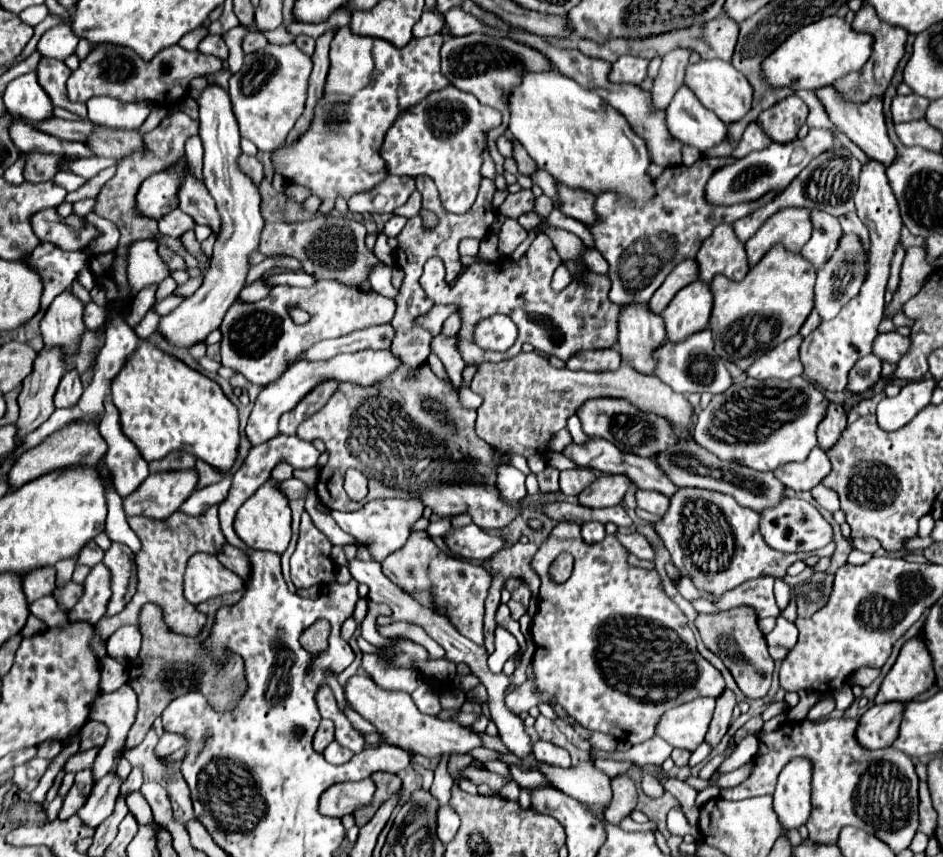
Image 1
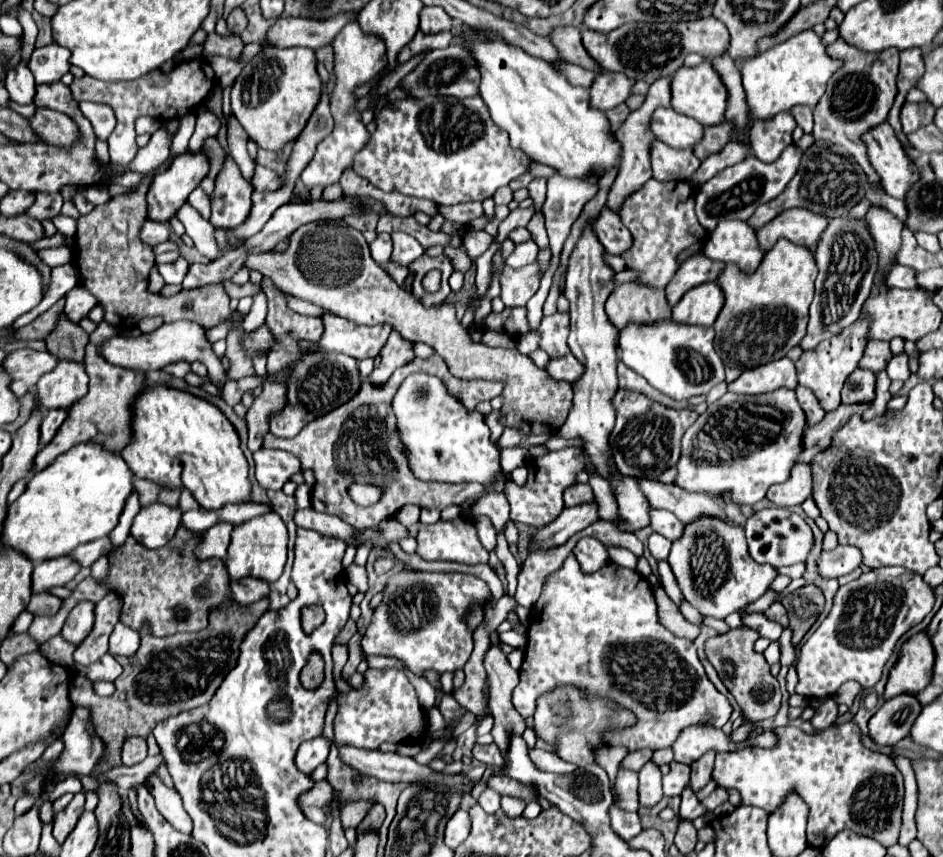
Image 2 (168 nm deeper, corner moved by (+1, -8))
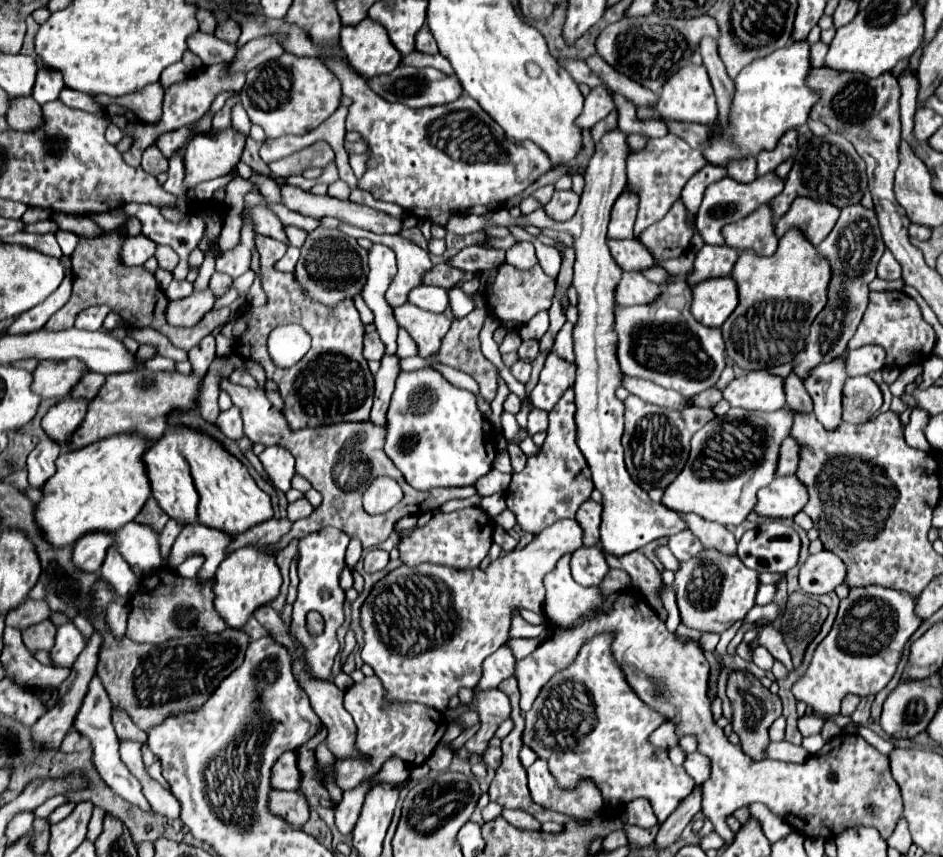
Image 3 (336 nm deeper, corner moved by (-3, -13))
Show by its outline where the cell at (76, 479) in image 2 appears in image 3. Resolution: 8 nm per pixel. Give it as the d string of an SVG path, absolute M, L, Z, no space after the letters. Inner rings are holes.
M114 434L80 450L62 452L56 460L56 474L40 488L42 498L34 504L34 520L52 548L72 546L90 532L114 534L136 518L150 496L150 482L142 454L150 442L140 434Z

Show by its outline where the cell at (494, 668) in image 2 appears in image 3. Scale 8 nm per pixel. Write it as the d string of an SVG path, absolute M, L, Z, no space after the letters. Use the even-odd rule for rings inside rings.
M506 678L506 680L502 680L498 688L510 698L510 704L512 704L512 714L510 714L510 718L514 720L514 728L512 728L512 732L502 740L502 752L504 752L504 756L502 756L502 764L500 764L500 768L496 770L496 776L494 776L492 784L490 784L490 800L492 800L492 802L498 802L498 804L504 806L504 808L520 808L520 810L526 810L526 812L532 814L538 822L548 822L548 820L560 822L560 824L568 822L568 820L570 820L568 816L558 814L558 812L552 812L552 810L546 810L546 808L542 808L542 806L536 806L536 802L532 802L530 790L528 790L528 786L526 786L526 770L524 770L524 766L520 764L520 758L518 758L518 752L520 752L520 748L524 746L524 742L520 742L520 734L524 732L524 718L522 718L520 708L518 708L520 692L518 692L518 686L516 686L516 678Z

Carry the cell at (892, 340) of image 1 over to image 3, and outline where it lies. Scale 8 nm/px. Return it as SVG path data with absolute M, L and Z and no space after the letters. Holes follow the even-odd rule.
M864 346L846 352L846 372L848 376L864 376L874 370L884 368L884 348Z

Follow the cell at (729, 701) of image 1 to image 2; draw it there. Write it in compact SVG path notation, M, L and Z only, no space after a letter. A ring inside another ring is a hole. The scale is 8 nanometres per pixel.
M706 753L704 757L700 757L700 761L696 761L696 763L692 765L690 789L692 789L694 793L708 785L710 773L712 773L712 765L714 765L714 755L716 755L716 753Z

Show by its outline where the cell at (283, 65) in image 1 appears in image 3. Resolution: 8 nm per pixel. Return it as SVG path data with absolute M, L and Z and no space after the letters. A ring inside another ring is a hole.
M282 54L276 60L252 68L240 90L240 102L250 116L250 122L260 126L268 138L286 134L302 136L314 130L338 108L340 96L338 78L320 62L320 58L302 58L294 54Z

